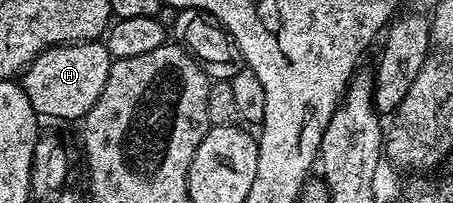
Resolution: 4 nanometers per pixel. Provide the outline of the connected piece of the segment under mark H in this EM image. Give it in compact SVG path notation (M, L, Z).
M102 40L98 41L76 41L73 45L55 45L47 49L33 59L33 63L22 74L21 84L27 92L29 103L33 103L36 113L40 118L56 117L59 121L78 122L97 103L97 95L105 87L105 79L109 79L111 62L113 58Z

